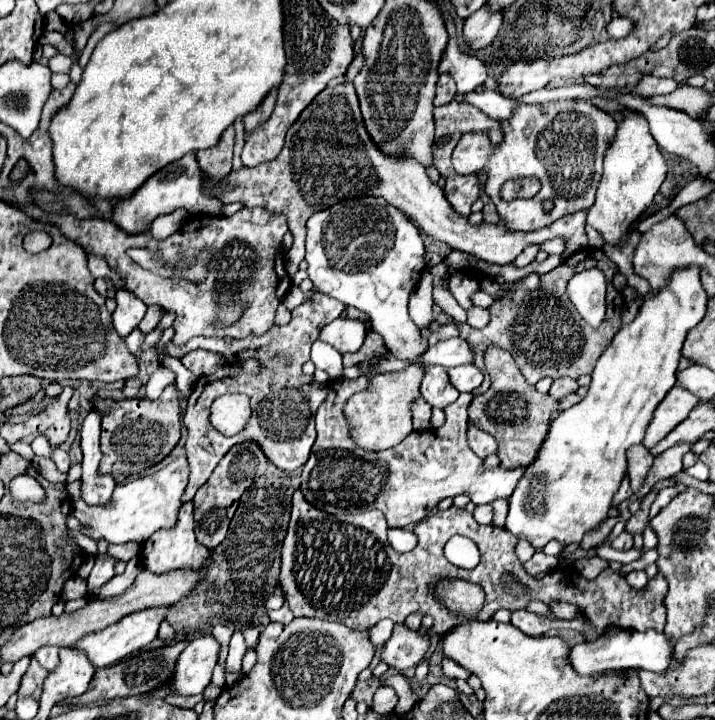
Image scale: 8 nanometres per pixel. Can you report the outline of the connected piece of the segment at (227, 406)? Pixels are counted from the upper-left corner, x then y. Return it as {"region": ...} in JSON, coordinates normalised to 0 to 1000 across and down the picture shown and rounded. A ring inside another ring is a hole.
{"region":[[[313,547],[295,564],[295,589],[315,606],[337,603],[351,576],[350,554],[340,547]]]}

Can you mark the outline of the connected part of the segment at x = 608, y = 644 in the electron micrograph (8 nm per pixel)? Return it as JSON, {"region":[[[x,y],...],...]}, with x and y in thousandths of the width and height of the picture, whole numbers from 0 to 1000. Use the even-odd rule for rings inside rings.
{"region":[[[869,875],[866,881],[841,883],[835,892],[804,894],[796,903],[796,919],[810,939],[827,939],[827,936],[846,933],[846,931],[874,931],[874,928],[894,928],[894,931],[930,936],[938,919],[938,911],[941,911],[941,900],[936,889],[930,889],[930,883],[916,875],[905,875],[905,878]]]}

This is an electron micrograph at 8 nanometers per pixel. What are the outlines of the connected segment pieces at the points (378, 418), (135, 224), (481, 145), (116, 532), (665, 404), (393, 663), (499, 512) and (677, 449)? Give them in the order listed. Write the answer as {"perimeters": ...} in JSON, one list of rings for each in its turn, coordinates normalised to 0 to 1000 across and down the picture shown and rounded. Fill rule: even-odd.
{"perimeters":[[[[575,506],[558,517],[527,519],[516,525],[516,536],[510,544],[491,550],[483,561],[483,578],[494,597],[494,611],[499,619],[530,628],[555,619],[575,597],[575,561],[589,553],[586,536],[594,522],[594,511],[586,506]]],[[[262,214],[253,222],[239,225],[231,233],[225,233],[222,239],[217,239],[214,244],[208,244],[208,250],[203,250],[180,275],[161,275],[155,308],[178,325],[197,325],[197,322],[208,322],[208,314],[220,300],[239,297],[250,289],[301,300],[301,297],[306,297],[303,289],[309,289],[309,281],[284,269],[281,250],[284,250],[284,242],[273,222],[273,214]]],[[[779,139],[779,142],[765,142],[765,144],[726,147],[712,167],[701,169],[701,175],[703,175],[703,197],[695,203],[684,197],[678,183],[650,186],[634,208],[634,231],[639,242],[664,242],[673,236],[681,239],[678,267],[692,281],[695,294],[712,319],[737,319],[737,322],[754,319],[759,314],[773,311],[785,300],[829,286],[832,267],[843,242],[843,219],[863,183],[863,169],[849,156],[832,150],[827,142],[818,142],[818,139]],[[731,244],[754,247],[757,264],[745,275],[720,275],[715,281],[706,281],[701,275],[703,256],[709,250],[720,250]],[[762,278],[773,281],[773,289],[768,294],[762,294],[759,289]]],[[[250,633],[208,661],[197,661],[183,669],[166,672],[158,683],[158,692],[147,703],[122,703],[116,700],[116,694],[108,694],[102,700],[102,714],[119,731],[116,742],[127,744],[130,750],[147,747],[150,753],[158,756],[172,756],[172,753],[200,756],[211,747],[214,739],[242,733],[242,728],[248,728],[248,714],[256,700],[262,664],[264,664],[262,636]]],[[[944,536],[936,542],[936,550],[924,558],[924,567],[919,567],[919,578],[913,578],[913,586],[908,589],[908,597],[902,603],[899,617],[905,622],[919,619],[947,589],[952,589],[964,572],[978,561],[975,550],[966,544],[958,544],[958,539]]],[[[552,867],[547,886],[536,894],[533,919],[544,928],[569,931],[583,925],[600,900],[600,883],[569,875],[564,867]]],[[[698,692],[692,697],[687,697],[690,706],[690,728],[692,731],[703,731],[706,728],[706,717],[709,717],[709,694]]],[[[944,617],[938,622],[933,622],[927,631],[922,631],[913,642],[913,650],[908,653],[908,661],[902,667],[902,675],[897,678],[897,683],[891,686],[891,692],[899,692],[913,672],[919,672],[922,667],[938,664],[947,656],[955,653],[955,633],[969,622],[969,617]]]]}

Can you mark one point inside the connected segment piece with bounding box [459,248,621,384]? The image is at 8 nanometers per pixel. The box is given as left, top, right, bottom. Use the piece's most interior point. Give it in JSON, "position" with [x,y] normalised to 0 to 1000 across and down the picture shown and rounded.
{"position":[765,471]}

